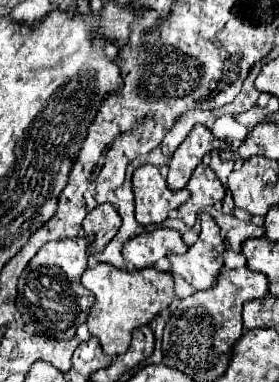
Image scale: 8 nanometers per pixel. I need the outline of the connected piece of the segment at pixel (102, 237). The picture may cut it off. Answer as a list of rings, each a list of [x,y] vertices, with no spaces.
[[[100,204],[96,206],[92,212],[88,212],[88,216],[84,218],[84,232],[86,236],[94,238],[88,254],[98,254],[106,248],[106,244],[110,242],[110,238],[116,236],[118,228],[120,228],[120,214],[116,212],[116,208],[112,204]]]

